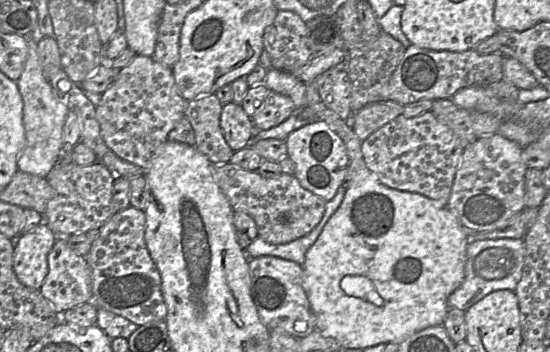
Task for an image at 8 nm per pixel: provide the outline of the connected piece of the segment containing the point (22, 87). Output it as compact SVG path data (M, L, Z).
M39 23L37 31L33 31L28 37L28 58L25 68L17 80L18 89L23 99L23 124L25 129L25 147L18 159L18 169L20 171L30 173L39 177L46 177L51 169L60 161L63 151L63 128L69 109L65 104L61 103L53 91L53 88L44 74L40 65L38 56L38 42L44 36L39 31Z

